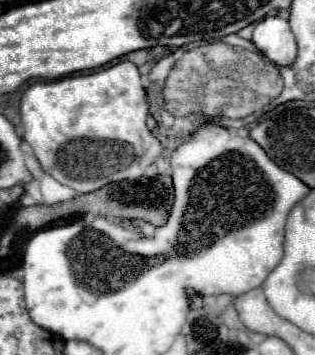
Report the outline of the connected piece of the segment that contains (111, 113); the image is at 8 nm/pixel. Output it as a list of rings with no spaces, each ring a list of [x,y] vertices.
[[[120,61],[94,73],[32,83],[22,95],[20,117],[24,139],[30,143],[42,169],[56,181],[74,187],[78,193],[90,193],[116,181],[136,181],[144,175],[146,167],[152,165],[162,153],[162,143],[146,125],[146,91],[142,87],[138,67],[130,61]]]

